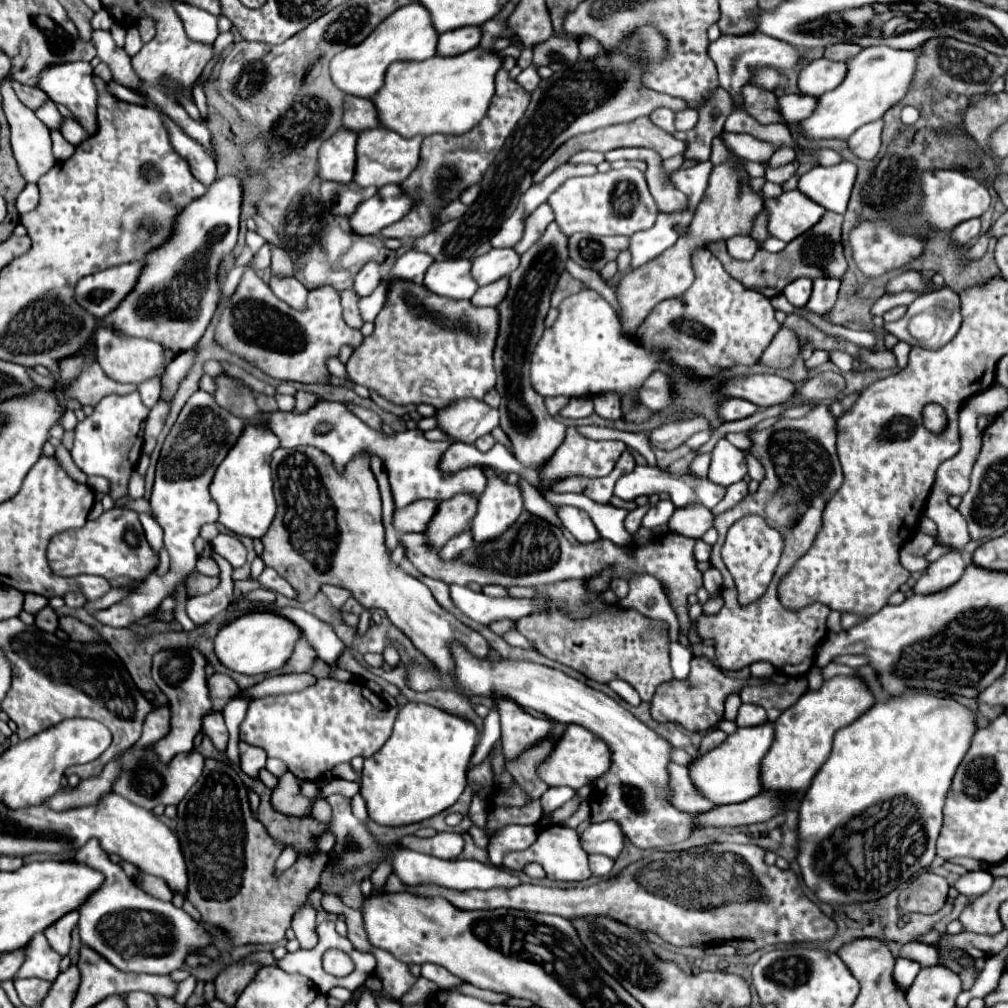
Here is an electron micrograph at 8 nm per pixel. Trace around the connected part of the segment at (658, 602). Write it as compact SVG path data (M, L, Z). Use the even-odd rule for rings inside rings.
M631 575L629 579L629 593L621 601L623 607L633 607L645 617L663 620L669 624L670 637L673 640L679 637L679 624L669 601L661 589L661 583L653 579L653 575Z

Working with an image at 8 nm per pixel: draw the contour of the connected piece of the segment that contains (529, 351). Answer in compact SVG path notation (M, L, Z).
M551 221L541 239L521 255L519 267L509 275L509 291L497 305L499 335L493 359L497 371L495 389L501 395L501 429L509 435L515 447L515 457L525 467L535 467L537 463L549 459L565 439L565 425L547 413L545 397L537 395L533 387L529 387L529 359L533 355L533 347L539 343L545 331L543 321L551 307L551 293L565 271L567 261L569 237L561 231L561 227L557 227L555 221Z

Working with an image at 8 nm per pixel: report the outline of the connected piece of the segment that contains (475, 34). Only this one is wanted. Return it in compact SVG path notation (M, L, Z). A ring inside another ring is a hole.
M461 27L461 31L447 31L445 35L439 35L437 55L439 57L461 55L469 49L475 49L479 39L481 39L479 27Z

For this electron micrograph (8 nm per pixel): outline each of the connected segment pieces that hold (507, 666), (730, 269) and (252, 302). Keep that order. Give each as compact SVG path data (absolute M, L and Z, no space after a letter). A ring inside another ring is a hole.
M459 645L453 647L453 657L457 663L455 677L439 673L433 669L423 669L417 665L407 667L409 687L415 691L429 691L437 687L457 689L463 695L489 695L491 689L497 695L505 695L527 709L535 709L549 715L561 723L577 723L589 729L593 735L603 739L611 749L611 767L595 783L591 793L591 821L617 821L629 841L641 849L663 847L679 843L691 835L695 829L691 823L691 813L677 811L669 801L669 775L667 763L671 745L633 717L625 707L621 707L609 695L587 687L585 683L539 663L511 661L503 659L491 665L487 659L477 659L469 655ZM455 683L455 685L453 685Z
M827 211L817 225L813 225L809 231L805 231L803 235L793 239L783 251L767 253L767 251L759 249L751 261L733 259L727 253L725 243L713 243L709 247L709 251L723 263L725 271L731 277L735 277L737 281L741 281L745 287L749 287L749 289L753 289L765 297L775 297L785 289L785 285L789 285L791 281L795 281L799 277L819 279L821 275L825 275L829 279L839 279L839 281L843 279L843 275L847 271L847 259L843 255L841 225L843 225L843 215Z
M247 271L233 293L231 301L221 311L215 339L221 347L239 353L261 371L283 381L301 383L329 383L327 361L339 357L343 345L353 351L363 343L361 329L353 329L341 315L339 291L331 285L311 289L307 295L307 309L299 311L275 297L267 283L255 271Z

